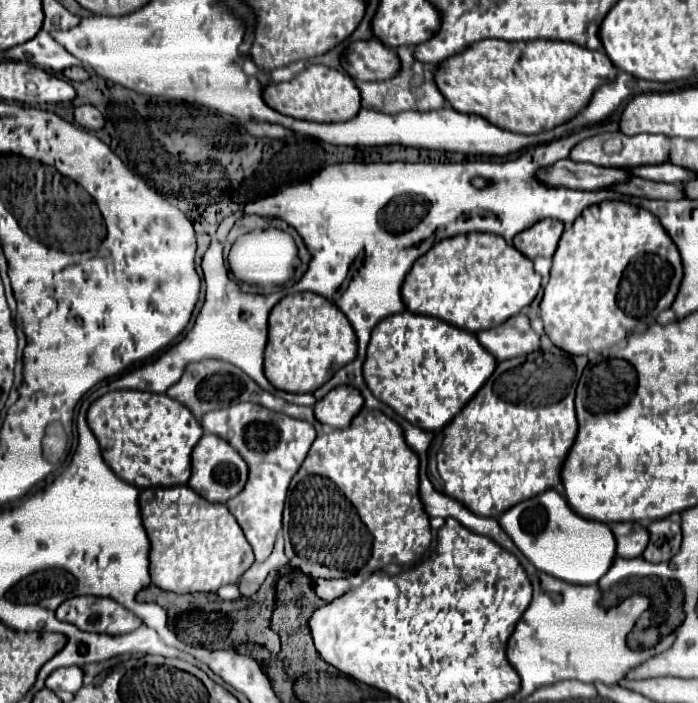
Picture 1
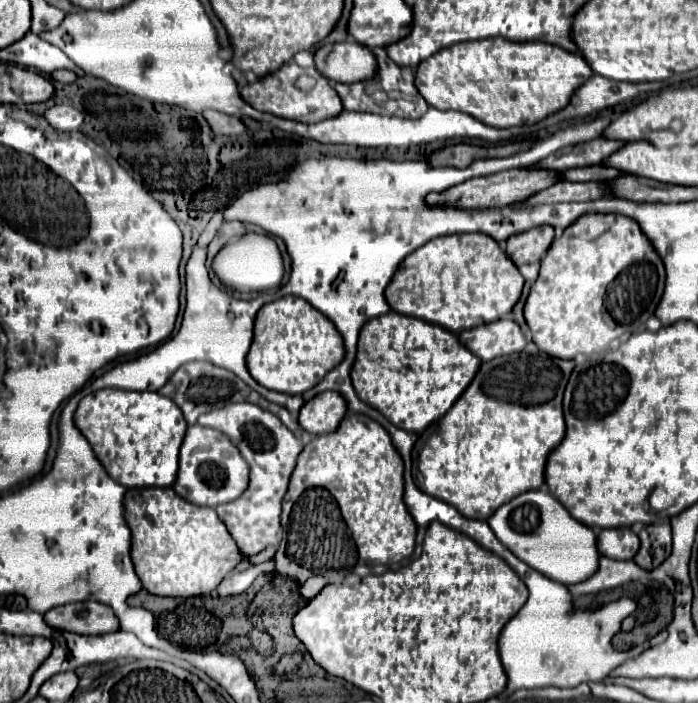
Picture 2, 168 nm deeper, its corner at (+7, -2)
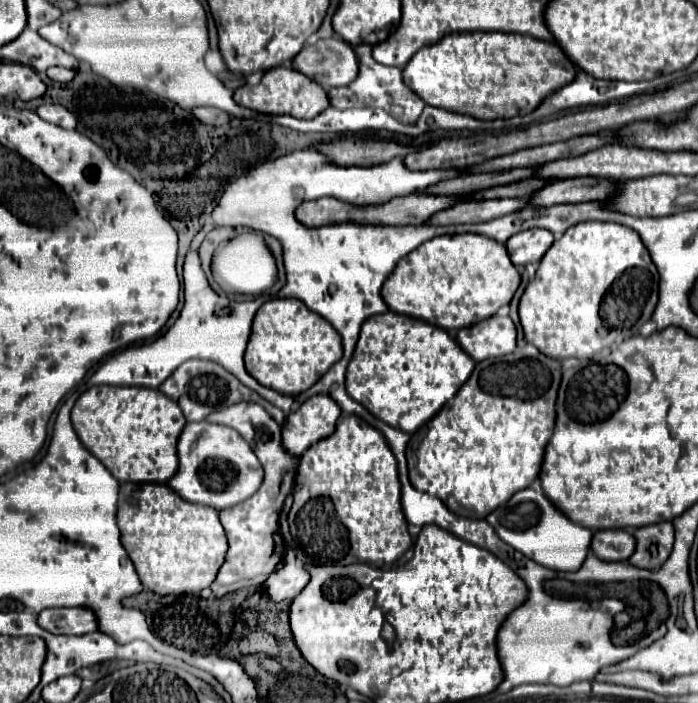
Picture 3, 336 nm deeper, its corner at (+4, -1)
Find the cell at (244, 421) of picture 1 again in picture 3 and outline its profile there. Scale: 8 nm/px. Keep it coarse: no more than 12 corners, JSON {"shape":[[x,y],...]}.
{"shape":[[253,402],[207,420],[235,428],[265,470],[249,500],[219,512],[229,550],[215,596],[261,584],[283,560],[279,512],[299,460]]}

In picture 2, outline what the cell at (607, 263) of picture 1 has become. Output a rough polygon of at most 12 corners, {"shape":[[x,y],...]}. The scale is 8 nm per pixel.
{"shape":[[590,213],[546,251],[524,317],[560,359],[640,331],[664,263]]}

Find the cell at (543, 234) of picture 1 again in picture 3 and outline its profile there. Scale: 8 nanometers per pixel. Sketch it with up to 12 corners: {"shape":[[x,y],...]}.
{"shape":[[543,228],[523,230],[507,240],[511,262],[539,262],[553,234]]}

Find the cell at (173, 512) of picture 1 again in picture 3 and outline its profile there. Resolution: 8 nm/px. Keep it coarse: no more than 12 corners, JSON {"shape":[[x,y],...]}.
{"shape":[[121,484],[117,526],[141,584],[200,595],[227,554],[217,510]]}

